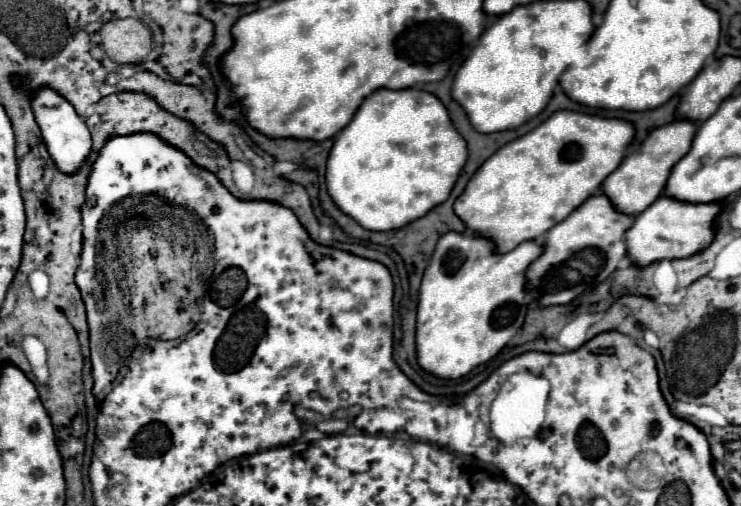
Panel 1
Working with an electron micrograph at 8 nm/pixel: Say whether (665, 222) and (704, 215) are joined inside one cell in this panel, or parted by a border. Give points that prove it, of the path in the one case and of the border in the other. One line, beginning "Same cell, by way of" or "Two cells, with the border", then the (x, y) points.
Same cell, by way of (684, 220)

